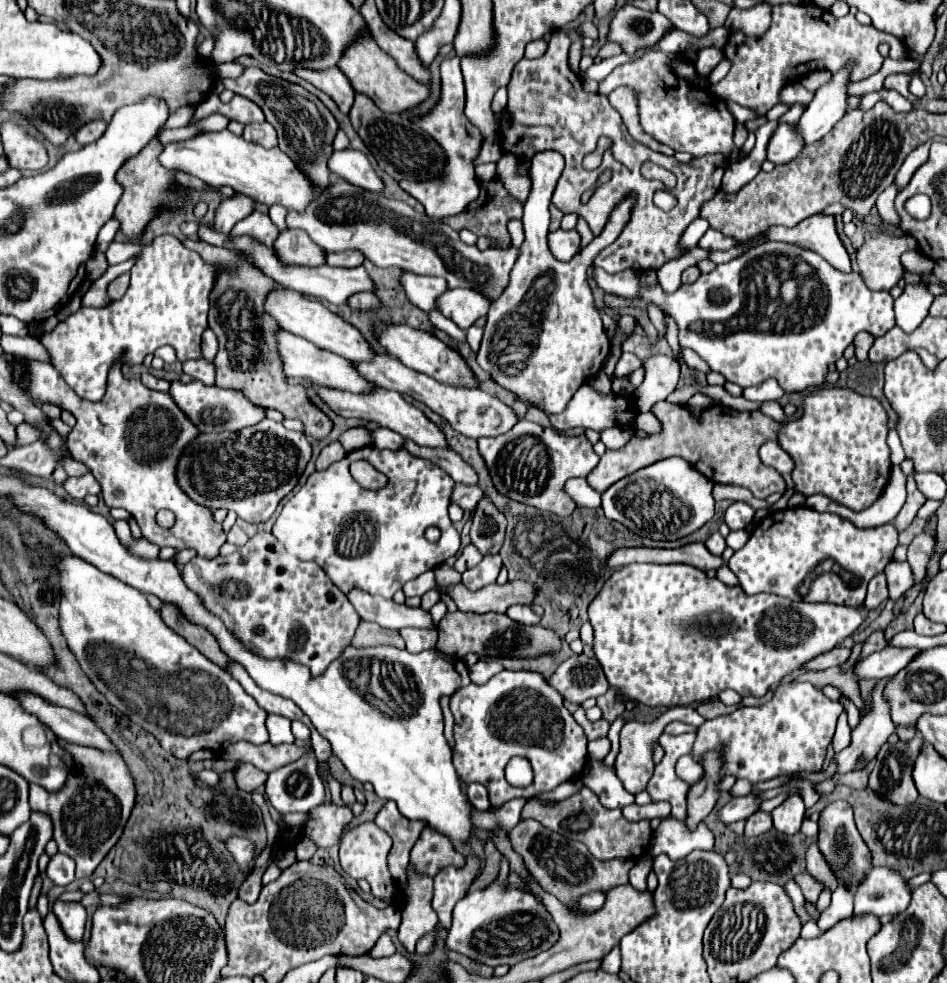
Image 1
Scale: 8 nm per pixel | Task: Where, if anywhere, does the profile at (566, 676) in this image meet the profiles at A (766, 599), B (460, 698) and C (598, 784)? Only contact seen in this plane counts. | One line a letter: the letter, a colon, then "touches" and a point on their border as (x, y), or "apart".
A: touches (603, 670)
B: touches (555, 688)
C: apart

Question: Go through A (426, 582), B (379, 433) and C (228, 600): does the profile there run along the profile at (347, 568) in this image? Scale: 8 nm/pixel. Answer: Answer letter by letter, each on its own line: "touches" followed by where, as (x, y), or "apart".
A: touches (417, 577)
B: touches (385, 448)
C: touches (309, 561)

